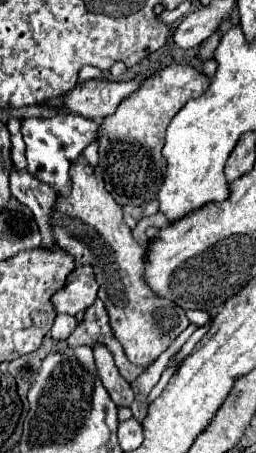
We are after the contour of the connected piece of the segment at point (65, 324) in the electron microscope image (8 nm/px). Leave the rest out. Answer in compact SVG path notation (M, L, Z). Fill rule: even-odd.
M59 314L59 316L55 318L53 328L51 328L51 336L53 336L55 340L67 340L69 334L73 334L73 330L75 330L77 324L79 324L79 322L77 322L75 316Z

